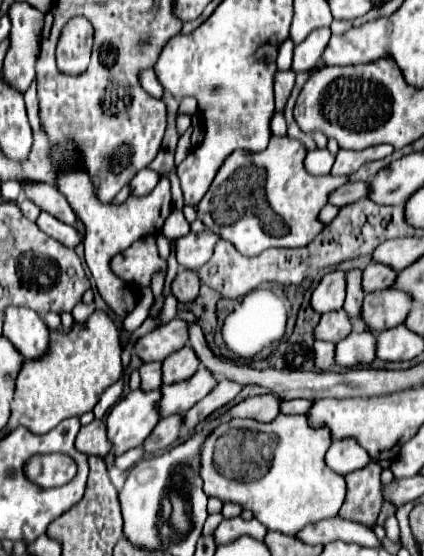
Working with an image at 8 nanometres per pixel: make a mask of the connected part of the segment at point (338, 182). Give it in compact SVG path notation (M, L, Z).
M288 136L282 138L270 138L270 144L262 152L244 152L236 150L232 152L222 166L218 168L216 178L212 180L208 192L198 204L198 218L204 222L206 228L210 228L214 234L218 234L222 240L228 240L234 244L234 248L244 256L258 256L266 248L300 248L310 244L324 224L318 222L318 212L326 204L326 198L332 190L346 184L346 176L312 176L306 172L302 160L306 156L306 148L302 142L292 140Z

